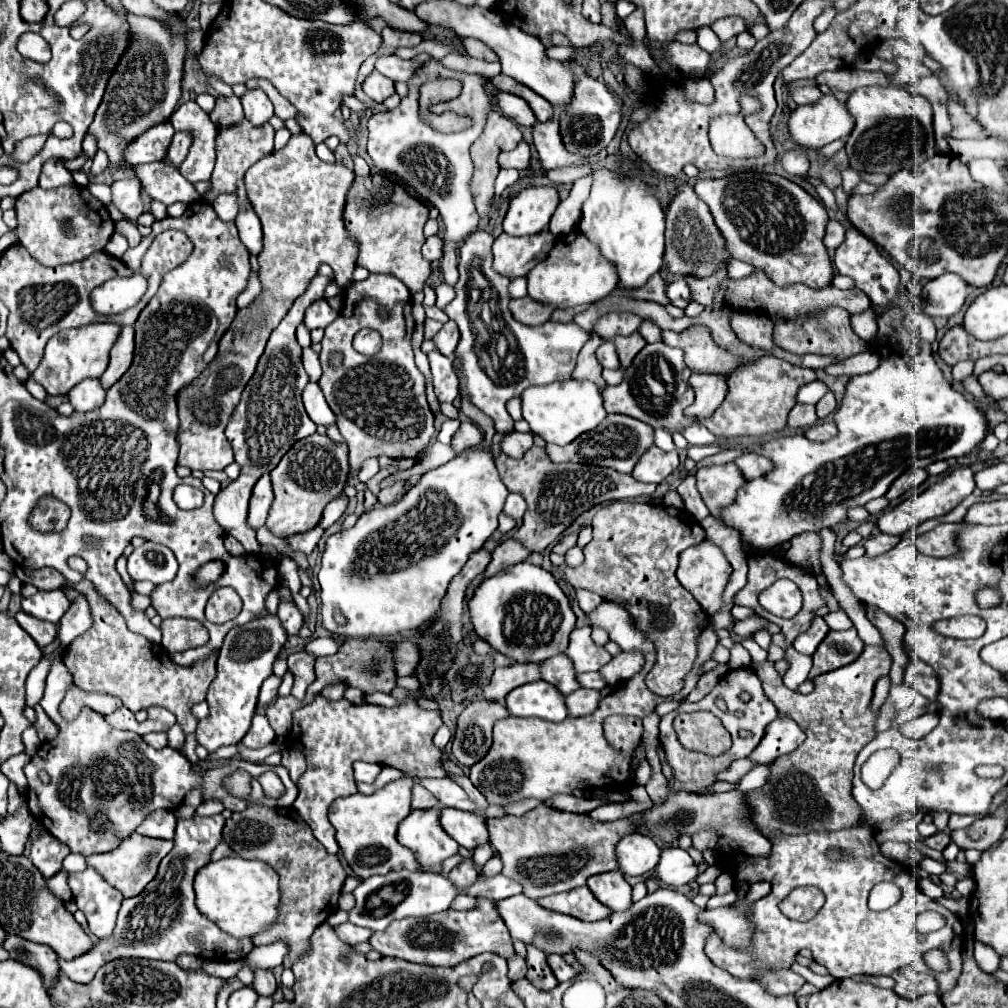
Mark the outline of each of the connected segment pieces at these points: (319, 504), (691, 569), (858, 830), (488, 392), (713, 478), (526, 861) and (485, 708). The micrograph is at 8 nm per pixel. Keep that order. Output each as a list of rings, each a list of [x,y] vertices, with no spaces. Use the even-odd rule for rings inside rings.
[[[314,432],[312,436],[298,440],[270,476],[276,498],[266,520],[268,530],[278,538],[306,532],[320,522],[324,506],[344,490],[348,476],[348,448],[346,444],[332,442],[328,436]]]
[[[704,540],[702,544],[692,546],[680,554],[680,566],[678,566],[676,576],[678,576],[680,584],[704,606],[704,610],[708,614],[714,614],[722,608],[722,590],[728,582],[730,572],[732,572],[732,568],[730,568],[730,562],[724,556],[724,552],[714,542]]]
[[[862,824],[862,826],[848,828],[848,830],[838,830],[838,832],[808,832],[808,834],[800,834],[800,836],[778,836],[778,840],[774,840],[774,844],[772,844],[772,854],[768,858],[760,858],[760,856],[752,858],[752,856],[744,856],[744,854],[742,856],[720,856],[722,864],[724,864],[724,870],[730,872],[734,876],[734,880],[736,880],[740,900],[744,898],[750,882],[756,882],[756,880],[770,880],[772,882],[772,892],[768,896],[764,896],[762,900],[758,900],[756,904],[752,904],[750,910],[748,910],[750,920],[756,924],[756,932],[754,932],[754,954],[756,954],[756,958],[764,966],[770,966],[770,968],[778,968],[778,966],[790,968],[792,962],[794,962],[794,956],[802,948],[808,948],[808,950],[812,950],[814,960],[818,964],[826,966],[828,972],[838,980],[850,978],[850,976],[856,976],[856,974],[884,974],[884,976],[890,976],[892,972],[896,972],[896,970],[900,970],[904,966],[912,966],[912,970],[916,970],[916,972],[932,974],[940,984],[940,992],[946,992],[946,990],[954,988],[954,984],[956,984],[956,980],[960,976],[960,970],[962,970],[960,952],[962,952],[964,926],[962,926],[960,918],[956,914],[952,914],[950,910],[946,910],[944,906],[940,906],[938,902],[930,900],[926,894],[922,894],[922,890],[912,884],[910,874],[906,870],[902,870],[902,864],[882,856],[880,848],[872,840],[874,840],[872,826]],[[832,848],[838,848],[838,850],[846,852],[848,856],[842,858],[842,860],[832,860],[832,858],[826,856],[826,852],[832,850]],[[884,880],[894,882],[902,890],[902,898],[892,908],[888,908],[884,912],[872,912],[868,908],[868,894],[878,882],[884,882]],[[798,886],[816,886],[826,894],[824,910],[820,910],[814,916],[814,920],[804,922],[804,924],[786,918],[778,910],[778,904]],[[926,910],[936,910],[938,914],[942,914],[944,920],[946,920],[946,926],[936,930],[936,932],[930,932],[930,934],[920,934],[916,930],[916,916],[926,912]],[[936,948],[946,952],[946,958],[948,958],[948,964],[950,964],[950,968],[946,972],[932,970],[924,962],[924,954],[930,952],[930,950],[936,950]]]
[[[482,230],[472,232],[464,240],[458,258],[460,278],[454,284],[456,298],[444,308],[444,312],[460,328],[460,342],[454,352],[454,358],[460,360],[460,366],[456,368],[460,392],[466,394],[478,410],[492,418],[498,434],[506,434],[514,424],[506,412],[506,402],[520,396],[530,386],[544,386],[572,378],[578,352],[590,334],[574,322],[562,324],[550,320],[542,326],[520,324],[508,308],[508,286],[512,280],[492,270],[492,244],[494,236]]]
[[[734,462],[698,468],[696,480],[698,492],[714,518],[718,518],[718,512],[722,512],[722,508],[728,508],[736,500],[738,488],[746,484],[746,478],[742,476],[742,472],[738,472],[738,466]]]
[[[542,804],[520,818],[488,818],[488,830],[490,844],[504,862],[504,874],[522,882],[526,896],[540,898],[584,886],[594,874],[618,870],[614,846],[636,826],[628,820],[598,822],[588,814],[570,814]]]
[[[476,700],[458,718],[452,754],[458,764],[474,766],[492,746],[492,728],[496,720],[510,716],[506,706],[496,700]]]

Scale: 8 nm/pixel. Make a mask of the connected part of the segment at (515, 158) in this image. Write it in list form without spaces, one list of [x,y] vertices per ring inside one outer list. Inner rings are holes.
[[[522,140],[514,150],[502,152],[498,156],[500,168],[516,168],[516,170],[526,170],[530,166],[530,146]]]

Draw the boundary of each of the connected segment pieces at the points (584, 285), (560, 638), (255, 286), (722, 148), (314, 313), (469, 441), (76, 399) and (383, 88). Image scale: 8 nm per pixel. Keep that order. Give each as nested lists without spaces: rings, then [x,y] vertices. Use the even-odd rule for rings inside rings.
[[[582,232],[560,236],[554,248],[550,250],[548,258],[538,262],[526,278],[528,278],[528,296],[544,304],[554,304],[556,308],[570,308],[602,300],[618,286],[618,272],[614,272],[614,264],[610,264],[598,252],[598,244],[594,244]]]
[[[520,562],[502,572],[486,578],[474,592],[474,598],[468,602],[472,624],[476,634],[486,640],[498,652],[514,658],[516,662],[544,662],[550,656],[564,654],[566,644],[570,640],[570,632],[576,628],[576,614],[570,606],[568,596],[558,586],[556,578],[544,570],[542,566],[534,566],[530,562]]]
[[[252,270],[252,272],[250,272],[250,280],[248,280],[248,286],[246,286],[244,292],[238,296],[238,308],[248,306],[258,294],[260,294],[260,280],[258,280],[258,274]]]
[[[722,116],[710,122],[712,148],[722,156],[744,158],[760,156],[764,146],[756,140],[752,130],[744,124],[742,116]]]
[[[324,298],[316,300],[314,304],[310,304],[310,308],[306,310],[306,316],[304,316],[304,324],[308,330],[314,330],[314,328],[326,328],[332,320],[334,320],[336,312],[328,306],[328,302]]]
[[[462,422],[458,432],[452,436],[452,448],[456,452],[462,452],[474,444],[480,444],[482,442],[482,432],[480,428],[474,424],[474,422]]]
[[[98,378],[82,380],[68,392],[68,400],[72,402],[76,412],[90,412],[102,406],[106,398],[106,390],[100,386]]]
[[[376,70],[366,78],[362,88],[364,88],[364,94],[370,96],[374,102],[384,102],[388,96],[394,94],[394,82]]]

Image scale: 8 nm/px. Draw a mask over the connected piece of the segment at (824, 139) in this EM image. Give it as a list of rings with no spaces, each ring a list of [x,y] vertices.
[[[824,94],[818,102],[798,106],[788,120],[788,130],[794,142],[804,148],[822,148],[838,138],[850,136],[854,118],[844,102],[834,94]]]

